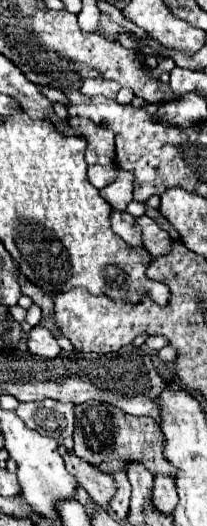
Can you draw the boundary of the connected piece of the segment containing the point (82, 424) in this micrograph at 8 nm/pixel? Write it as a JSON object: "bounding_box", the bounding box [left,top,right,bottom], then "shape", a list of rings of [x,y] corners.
{"bounding_box":[74,401,176,477],"shape":[[[86,401],[82,405],[74,405],[74,455],[80,459],[90,461],[90,465],[98,467],[100,471],[108,473],[114,469],[126,471],[130,461],[142,463],[152,475],[164,473],[174,477],[176,467],[170,465],[164,455],[164,435],[160,431],[160,425],[150,417],[134,417],[128,413],[122,413],[118,407],[102,407],[96,401]]]}

